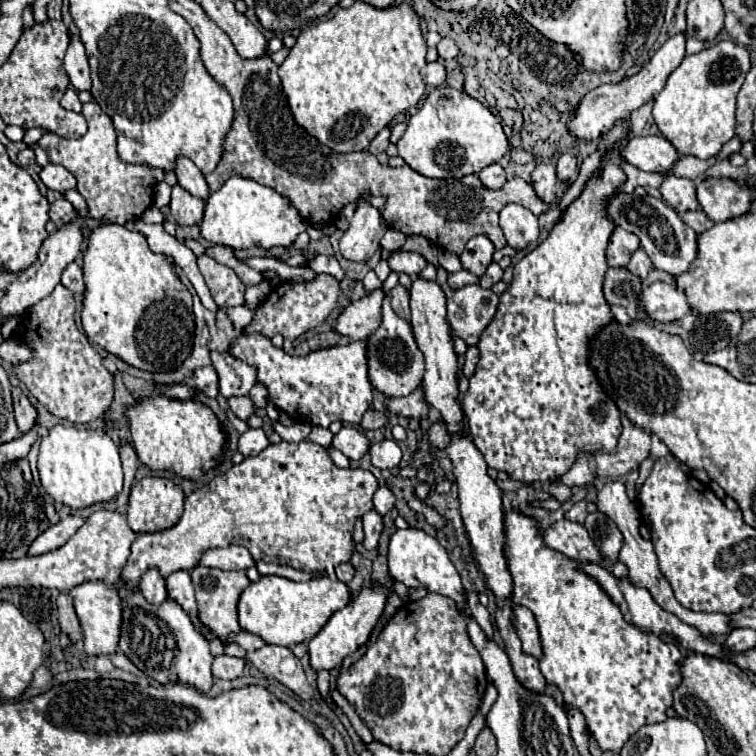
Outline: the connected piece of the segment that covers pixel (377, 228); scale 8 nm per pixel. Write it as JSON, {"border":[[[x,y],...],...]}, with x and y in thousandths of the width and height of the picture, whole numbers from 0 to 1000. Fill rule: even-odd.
{"border":[[[487,258],[476,261],[476,274],[471,276],[463,300],[450,316],[450,335],[455,343],[468,348],[484,348],[503,327],[503,316],[513,303],[505,292],[500,276],[484,269]]]}

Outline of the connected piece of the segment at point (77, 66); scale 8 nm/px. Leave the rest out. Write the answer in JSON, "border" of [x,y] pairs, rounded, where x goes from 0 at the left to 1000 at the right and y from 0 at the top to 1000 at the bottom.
{"border":[[[90,44],[93,57],[85,73],[85,91],[93,102],[93,110],[101,115],[101,120],[119,120],[119,89],[114,78],[114,65],[108,60],[108,52],[98,44]]]}

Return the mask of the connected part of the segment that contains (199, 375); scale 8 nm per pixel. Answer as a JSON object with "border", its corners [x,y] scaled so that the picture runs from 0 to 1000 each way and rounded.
{"border":[[[280,483],[275,485],[262,485],[254,496],[254,507],[275,525],[286,525],[288,522],[288,496],[280,488]]]}

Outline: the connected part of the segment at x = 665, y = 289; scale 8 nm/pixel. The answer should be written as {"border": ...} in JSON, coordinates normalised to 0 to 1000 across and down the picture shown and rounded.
{"border":[[[862,374],[854,385],[849,385],[849,406],[852,411],[873,427],[897,425],[905,417],[915,414],[915,406],[907,396],[907,388],[886,374]]]}

